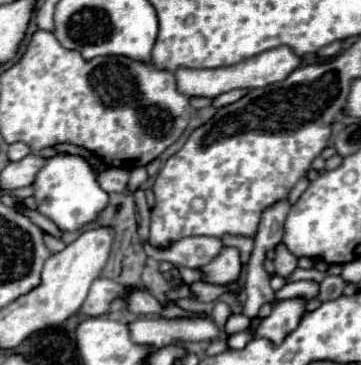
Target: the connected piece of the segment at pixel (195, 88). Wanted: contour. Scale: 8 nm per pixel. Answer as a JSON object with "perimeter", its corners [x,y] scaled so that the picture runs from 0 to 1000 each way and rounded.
{"perimeter":[[[798,126],[765,132],[765,137],[737,137],[726,148],[709,148],[676,170],[659,170],[654,181],[632,181],[632,186],[593,186],[593,192],[521,192],[521,186],[499,186],[488,192],[488,225],[493,225],[493,247],[515,263],[571,263],[571,268],[593,268],[615,252],[637,252],[648,241],[726,241],[742,236],[753,225],[781,225],[787,214],[798,214],[825,181],[831,181],[837,159],[825,148],[809,148],[809,137],[798,137]]]}

